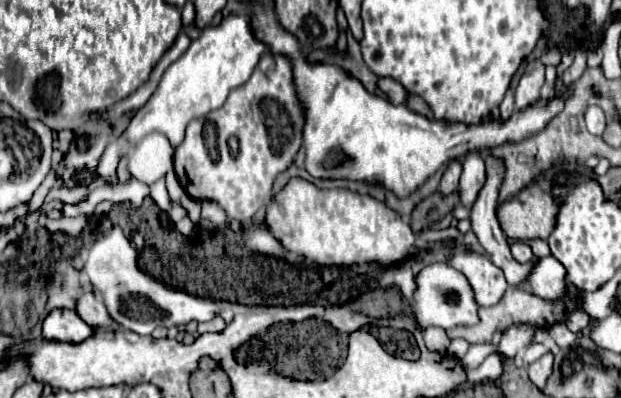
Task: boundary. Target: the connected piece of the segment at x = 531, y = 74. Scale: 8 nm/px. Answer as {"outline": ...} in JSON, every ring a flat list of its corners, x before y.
{"outline":[[532,59,516,87,516,109,522,111,540,101,540,89,544,85,544,65,540,59]]}

